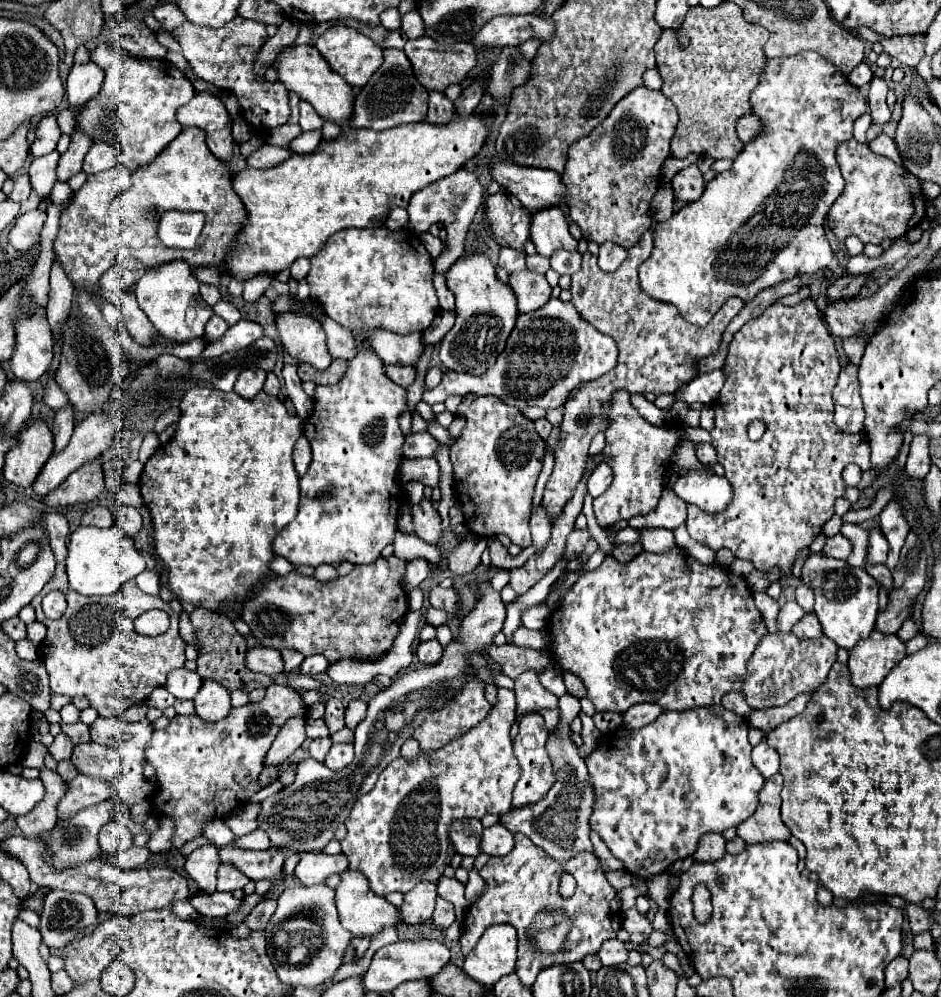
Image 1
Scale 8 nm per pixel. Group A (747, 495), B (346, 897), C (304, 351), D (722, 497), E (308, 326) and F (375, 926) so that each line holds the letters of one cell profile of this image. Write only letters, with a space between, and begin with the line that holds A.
A
B F
C E
D

